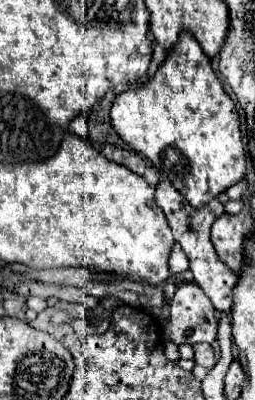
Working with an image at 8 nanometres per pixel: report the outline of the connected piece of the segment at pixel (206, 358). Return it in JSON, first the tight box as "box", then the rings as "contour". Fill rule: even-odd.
{"box":[193,343,217,369],"contour":[[[197,343],[197,345],[193,345],[193,349],[195,349],[195,363],[197,365],[211,369],[217,363],[213,345],[209,345],[209,343]]]}

